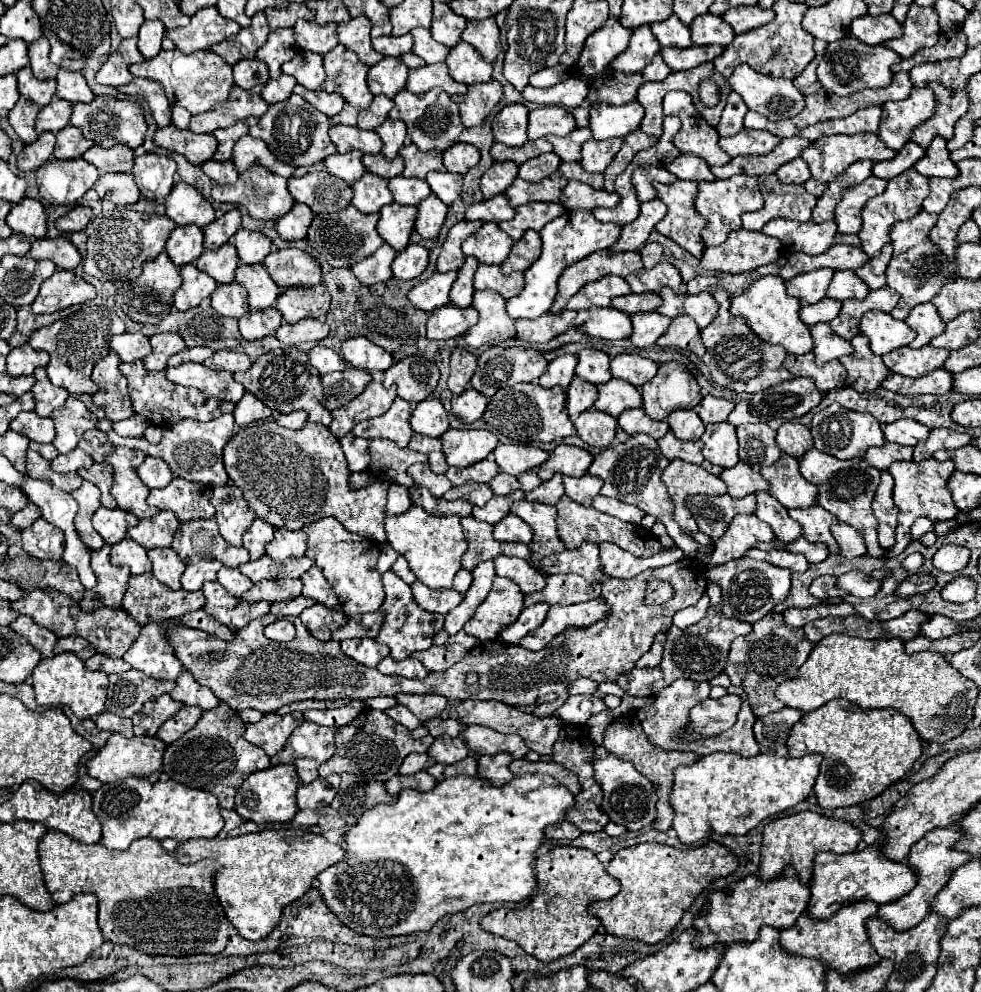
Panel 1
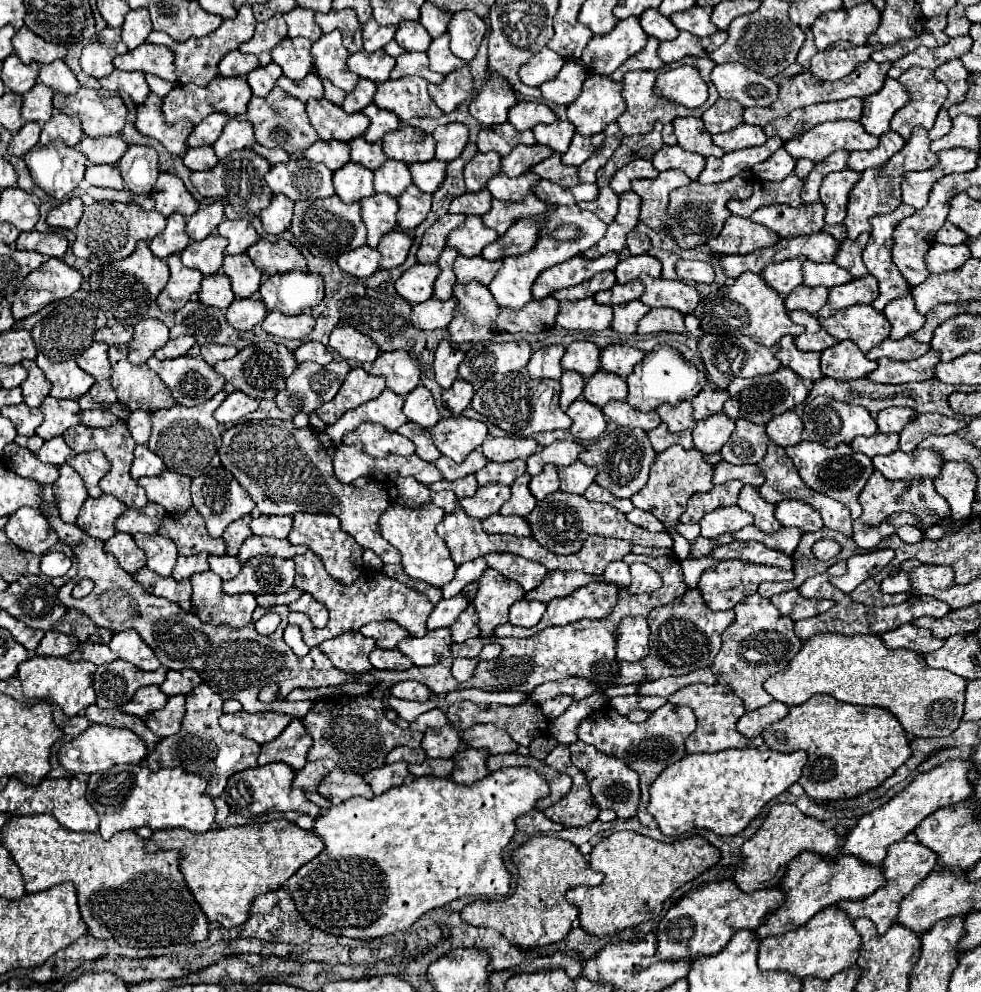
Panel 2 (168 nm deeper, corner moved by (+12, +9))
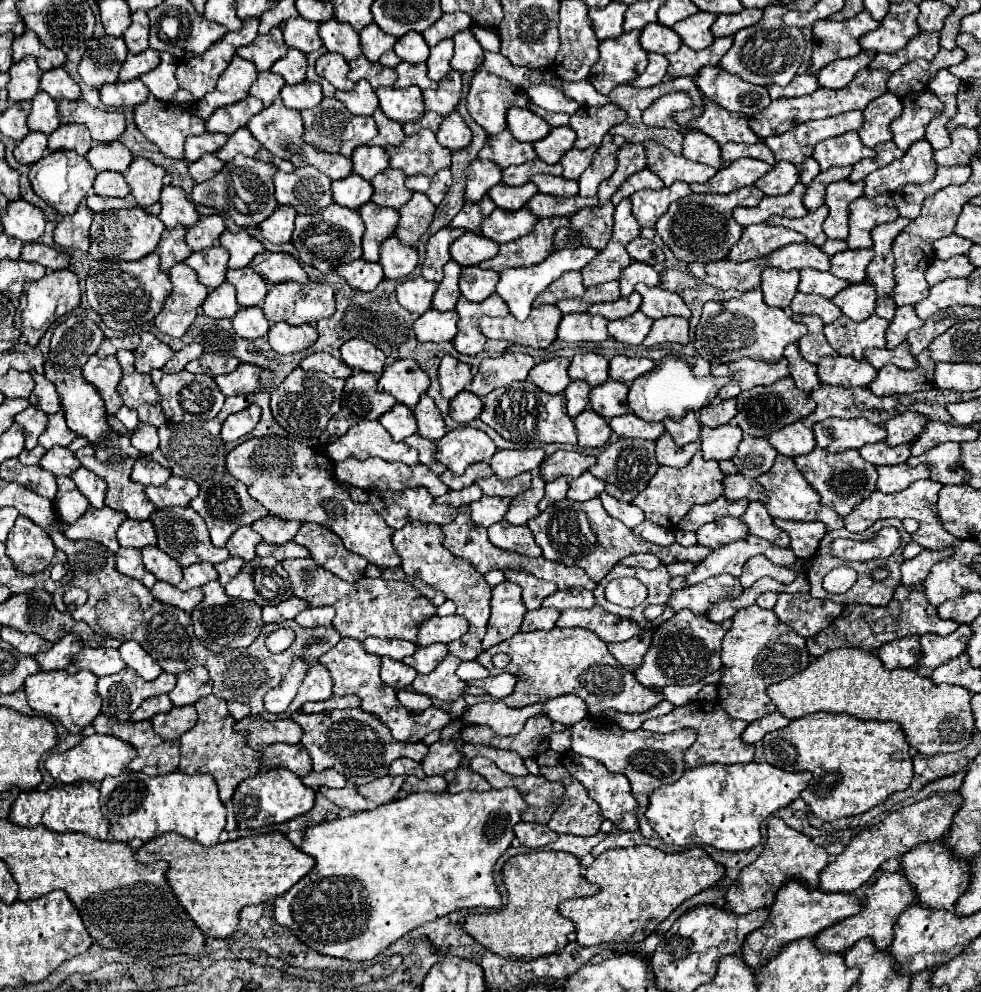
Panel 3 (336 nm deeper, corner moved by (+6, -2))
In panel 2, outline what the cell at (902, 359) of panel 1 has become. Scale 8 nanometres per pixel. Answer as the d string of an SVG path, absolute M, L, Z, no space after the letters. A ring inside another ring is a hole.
M905 337L905 339L899 339L899 341L893 341L893 339L885 339L883 343L875 345L867 357L871 361L879 361L881 357L887 357L887 359L893 359L893 361L909 361L909 359L917 359L921 357L923 353L927 353L931 349L931 345L925 345L925 343L919 343L911 337Z

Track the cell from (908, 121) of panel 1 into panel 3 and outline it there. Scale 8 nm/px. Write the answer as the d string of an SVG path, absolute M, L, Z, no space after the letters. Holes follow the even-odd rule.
M885 92L877 100L873 100L863 110L863 126L857 132L859 138L863 140L863 144L869 148L875 148L879 142L891 140L889 124L897 116L901 116L901 112L903 112L901 100L891 92Z

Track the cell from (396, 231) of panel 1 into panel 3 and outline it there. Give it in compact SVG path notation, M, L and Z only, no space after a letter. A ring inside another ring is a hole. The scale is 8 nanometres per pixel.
M367 202L359 208L359 216L365 224L365 240L363 240L363 258L369 262L379 260L379 246L385 238L393 234L393 228L399 220L399 212L395 208L377 206Z

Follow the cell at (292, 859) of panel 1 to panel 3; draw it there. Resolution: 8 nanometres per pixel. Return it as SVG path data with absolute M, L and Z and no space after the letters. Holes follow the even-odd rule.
M169 832L145 842L135 852L135 860L147 864L165 860L169 864L165 878L179 904L201 932L213 938L225 938L235 930L243 906L273 900L295 886L313 868L313 858L297 850L279 832L229 840L217 846L201 846L195 840Z

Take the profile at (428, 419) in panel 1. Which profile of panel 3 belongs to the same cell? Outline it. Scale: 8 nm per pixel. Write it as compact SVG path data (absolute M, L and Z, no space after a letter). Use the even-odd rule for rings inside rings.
M427 394L421 396L421 400L413 408L413 412L415 412L415 418L417 418L419 434L423 438L427 438L427 440L441 440L445 436L443 416L441 416L439 408L435 406L435 402Z

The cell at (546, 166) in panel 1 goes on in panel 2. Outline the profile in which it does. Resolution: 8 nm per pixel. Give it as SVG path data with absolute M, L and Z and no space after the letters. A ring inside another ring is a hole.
M517 145L511 155L503 157L503 173L507 177L519 177L523 173L527 173L535 163L547 159L553 151L545 145Z

